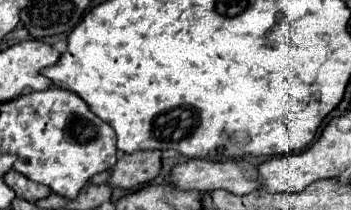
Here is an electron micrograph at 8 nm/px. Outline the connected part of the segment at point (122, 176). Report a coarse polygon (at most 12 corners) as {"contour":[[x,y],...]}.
{"contour":[[162,151],[122,153],[106,183],[132,189],[158,177]]}

